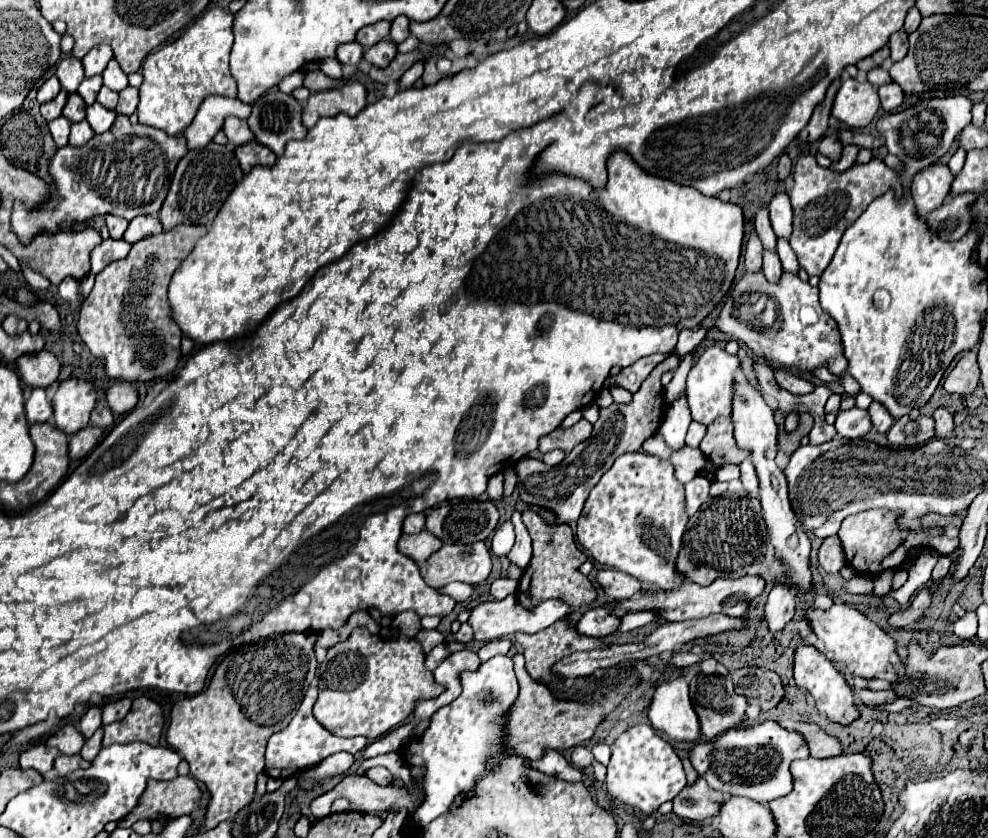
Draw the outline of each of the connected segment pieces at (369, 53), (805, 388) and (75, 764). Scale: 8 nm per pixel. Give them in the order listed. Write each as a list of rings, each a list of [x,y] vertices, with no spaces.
[[[384,39],[380,43],[376,43],[374,47],[364,51],[364,59],[376,67],[388,67],[392,63],[392,59],[398,53],[398,45],[390,39]]]
[[[776,371],[774,377],[776,377],[776,381],[778,381],[780,387],[784,387],[786,391],[790,391],[794,395],[806,395],[806,393],[814,391],[814,383],[804,381],[802,377],[796,377],[790,371]]]
[[[60,755],[60,757],[54,761],[54,769],[58,771],[58,775],[68,775],[70,771],[80,769],[80,765],[82,765],[82,757],[80,757],[80,755],[72,755],[72,757]]]

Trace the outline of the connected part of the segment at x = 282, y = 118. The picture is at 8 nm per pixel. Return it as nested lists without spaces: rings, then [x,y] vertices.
[[[278,87],[270,89],[252,105],[248,125],[256,135],[256,141],[276,155],[282,155],[288,141],[302,139],[308,133],[302,125],[302,105]]]

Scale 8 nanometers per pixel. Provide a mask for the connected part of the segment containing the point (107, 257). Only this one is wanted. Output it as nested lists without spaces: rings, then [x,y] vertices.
[[[106,239],[102,241],[98,247],[94,247],[92,251],[92,275],[98,275],[108,263],[118,261],[122,257],[128,255],[130,251],[130,243],[126,243],[124,239]]]

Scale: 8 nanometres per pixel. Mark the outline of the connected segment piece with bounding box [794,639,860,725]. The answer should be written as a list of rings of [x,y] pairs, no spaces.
[[[802,639],[796,647],[796,653],[794,653],[794,681],[800,689],[808,691],[814,701],[816,701],[816,707],[820,713],[826,713],[828,719],[836,721],[836,723],[852,723],[858,719],[858,711],[854,707],[854,699],[852,699],[852,689],[846,681],[846,677],[836,669],[836,665],[814,645],[810,643],[808,639]]]

